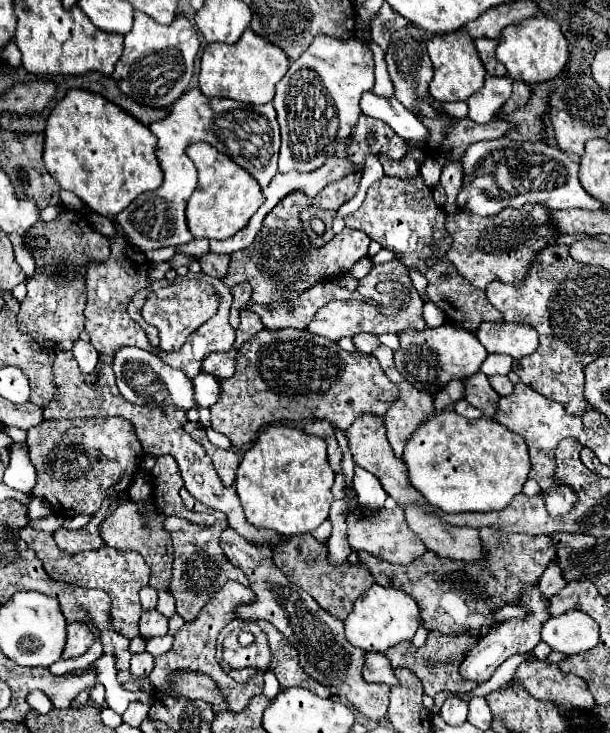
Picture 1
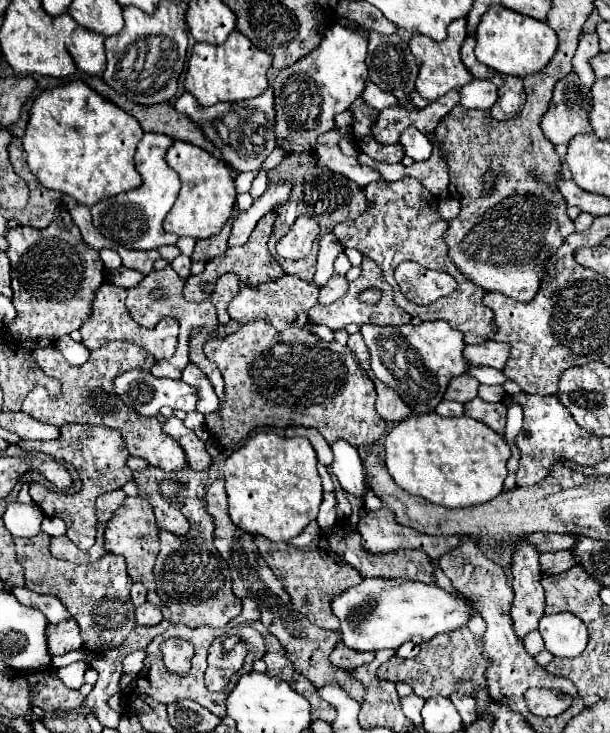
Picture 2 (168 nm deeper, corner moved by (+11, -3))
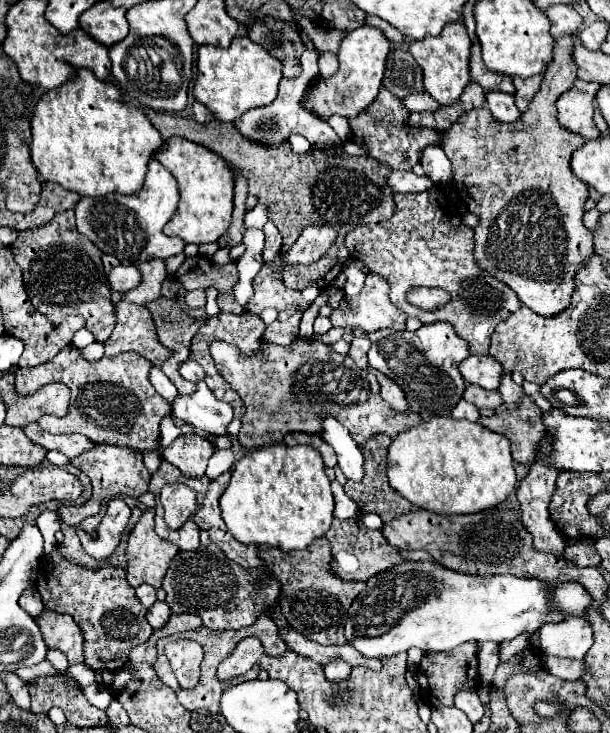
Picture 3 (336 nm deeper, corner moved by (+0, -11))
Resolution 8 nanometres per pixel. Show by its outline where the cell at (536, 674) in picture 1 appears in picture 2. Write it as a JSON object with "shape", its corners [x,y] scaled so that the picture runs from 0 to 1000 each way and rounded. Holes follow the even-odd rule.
{"shape":[[[751,857],[748,862],[725,862],[721,868],[711,868],[711,873],[702,873],[695,881],[689,881],[689,892],[682,898],[662,900],[652,895],[643,895],[633,906],[623,909],[620,922],[646,930],[666,930],[679,939],[679,947],[689,952],[708,952],[715,947],[738,950],[738,947],[777,947],[777,941],[793,939],[800,941],[800,930],[793,922],[793,911],[800,909],[800,900],[793,900],[790,892],[790,870],[777,868],[767,857]]]}

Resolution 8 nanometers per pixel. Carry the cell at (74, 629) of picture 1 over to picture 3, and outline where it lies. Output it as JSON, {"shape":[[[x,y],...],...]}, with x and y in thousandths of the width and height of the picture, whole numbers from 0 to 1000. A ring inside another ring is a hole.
{"shape":[[[74,829],[67,840],[57,840],[57,849],[70,862],[70,873],[77,884],[93,884],[107,889],[113,906],[136,903],[136,868],[116,840]]]}

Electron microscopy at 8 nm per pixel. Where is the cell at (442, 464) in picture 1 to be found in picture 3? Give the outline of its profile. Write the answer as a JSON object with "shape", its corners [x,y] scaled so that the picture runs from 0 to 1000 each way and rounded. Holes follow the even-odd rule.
{"shape":[[[707,570],[703,576],[690,576],[687,581],[677,581],[664,589],[657,589],[654,595],[648,595],[634,611],[634,652],[638,652],[638,660],[641,666],[661,677],[664,682],[670,682],[680,693],[693,693],[693,696],[703,696],[703,698],[713,698],[713,701],[723,701],[723,704],[736,704],[736,701],[775,701],[775,698],[785,698],[785,696],[795,696],[795,693],[808,693],[821,685],[831,682],[831,677],[841,671],[844,666],[844,641],[841,641],[841,625],[838,625],[838,611],[834,611],[834,600],[825,595],[825,592],[811,592],[805,589],[802,584],[789,581],[785,576],[769,576],[769,573],[746,573],[746,570]]]}

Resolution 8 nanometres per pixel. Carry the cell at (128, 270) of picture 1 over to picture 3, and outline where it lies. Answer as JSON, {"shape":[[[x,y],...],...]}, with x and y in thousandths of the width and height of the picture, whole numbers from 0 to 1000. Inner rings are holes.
{"shape":[[[195,412],[189,417],[192,445],[172,467],[172,486],[192,486],[202,480],[221,480],[248,497],[270,494],[280,480],[261,469],[254,442],[241,420],[215,412]]]}

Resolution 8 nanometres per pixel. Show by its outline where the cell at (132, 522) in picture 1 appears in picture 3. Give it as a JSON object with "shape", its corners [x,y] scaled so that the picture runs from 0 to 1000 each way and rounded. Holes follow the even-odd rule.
{"shape":[[[241,693],[211,729],[208,791],[218,802],[228,797],[248,797],[251,802],[261,802],[280,764],[293,753],[293,748],[254,729],[251,704],[254,693]]]}

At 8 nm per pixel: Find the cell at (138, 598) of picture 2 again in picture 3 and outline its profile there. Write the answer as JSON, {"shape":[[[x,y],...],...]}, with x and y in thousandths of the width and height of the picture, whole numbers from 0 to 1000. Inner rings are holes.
{"shape":[[[231,797],[231,799],[225,799],[221,802],[225,805],[225,816],[231,819],[231,824],[238,827],[238,829],[244,829],[257,816],[254,816],[254,802],[248,802],[244,797]]]}

